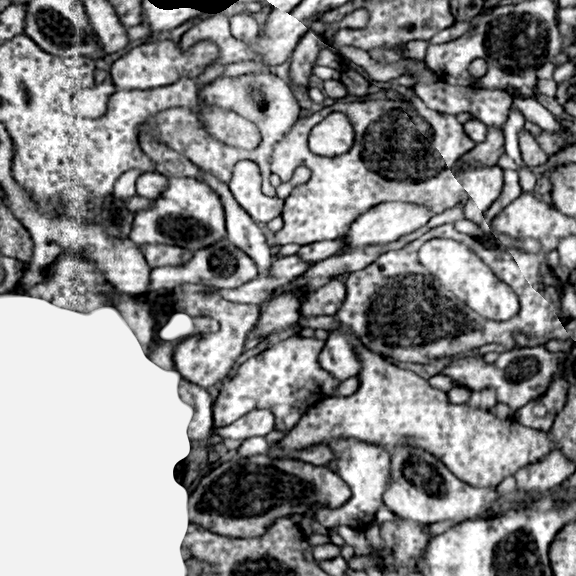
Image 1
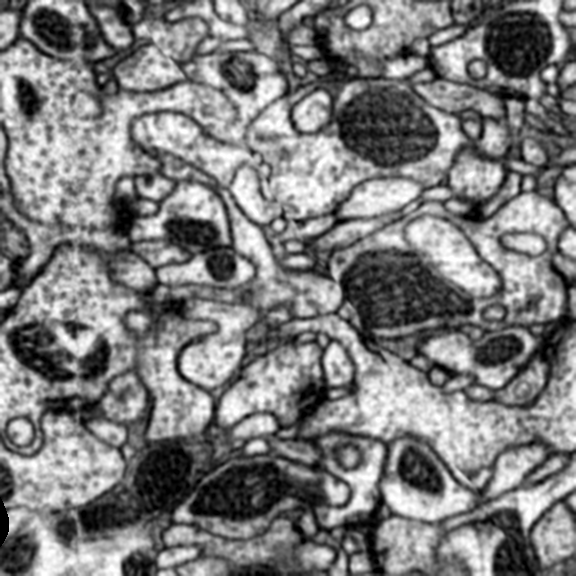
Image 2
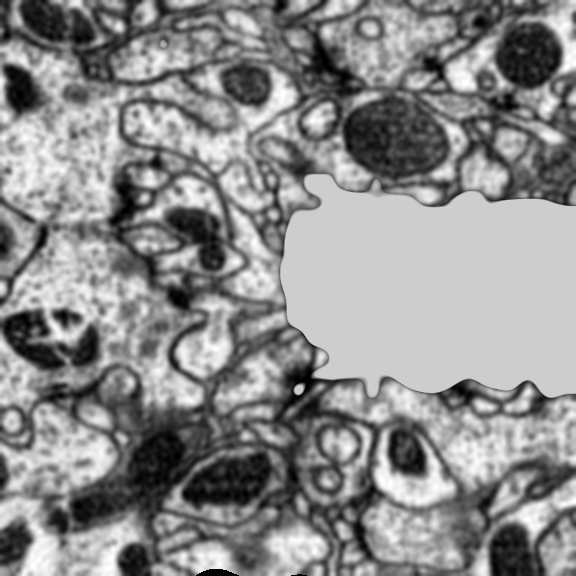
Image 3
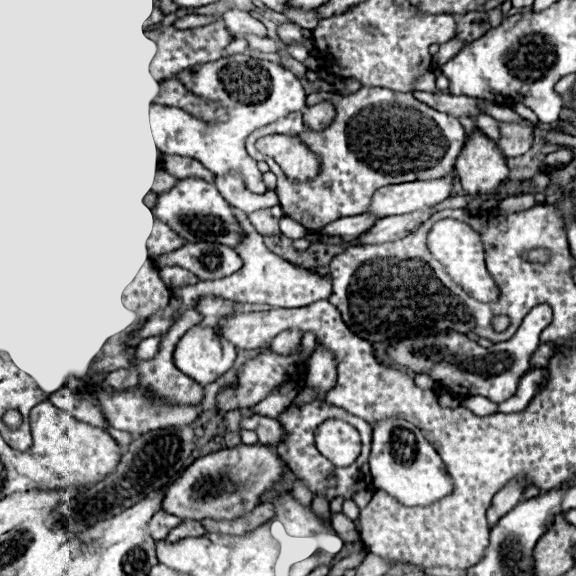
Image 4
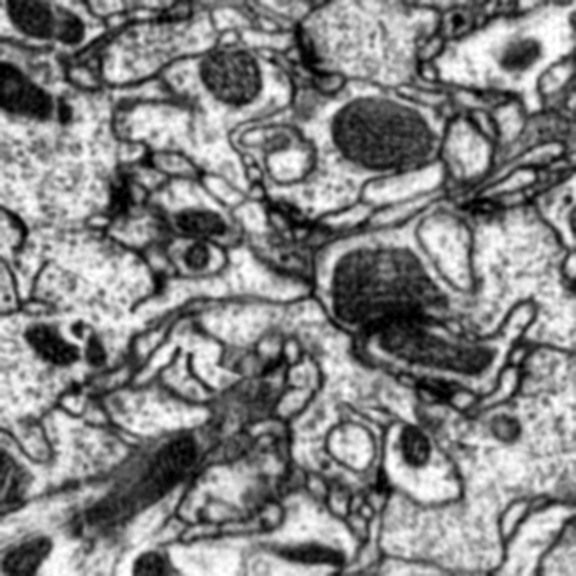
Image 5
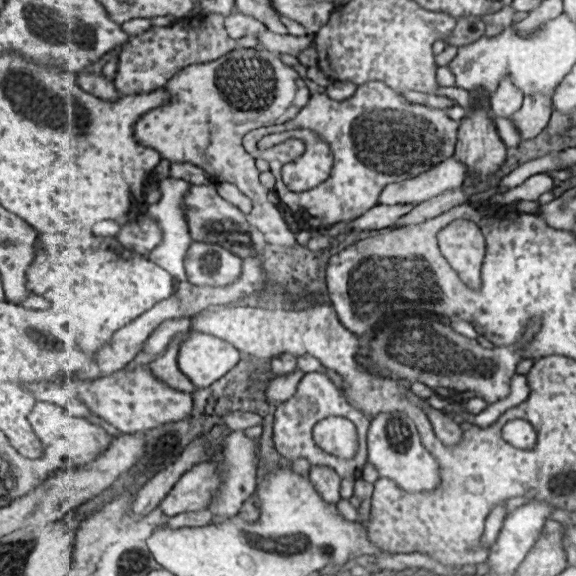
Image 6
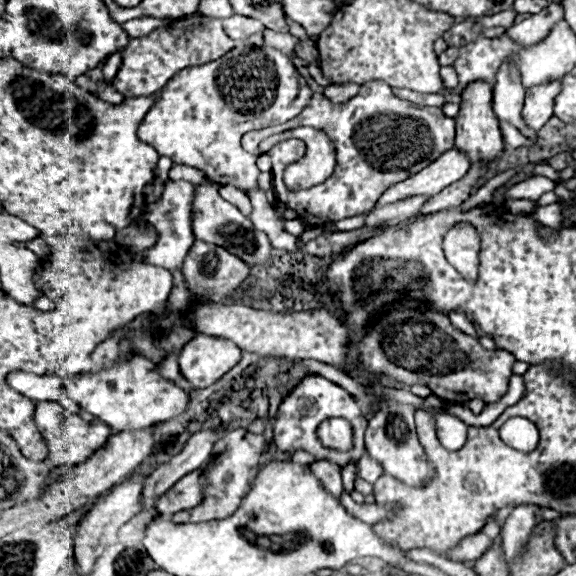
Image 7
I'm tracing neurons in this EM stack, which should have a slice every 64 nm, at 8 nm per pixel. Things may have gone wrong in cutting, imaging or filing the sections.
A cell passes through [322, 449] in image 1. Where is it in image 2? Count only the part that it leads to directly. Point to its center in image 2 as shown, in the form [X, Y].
[307, 454]

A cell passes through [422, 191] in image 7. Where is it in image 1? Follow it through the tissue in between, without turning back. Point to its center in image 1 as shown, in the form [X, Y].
[384, 225]

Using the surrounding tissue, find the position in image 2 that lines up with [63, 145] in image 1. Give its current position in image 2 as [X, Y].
[62, 146]

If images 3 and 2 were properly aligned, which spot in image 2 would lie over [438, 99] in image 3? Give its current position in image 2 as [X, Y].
[430, 88]

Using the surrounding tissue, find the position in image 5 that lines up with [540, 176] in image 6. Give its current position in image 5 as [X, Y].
[526, 170]

